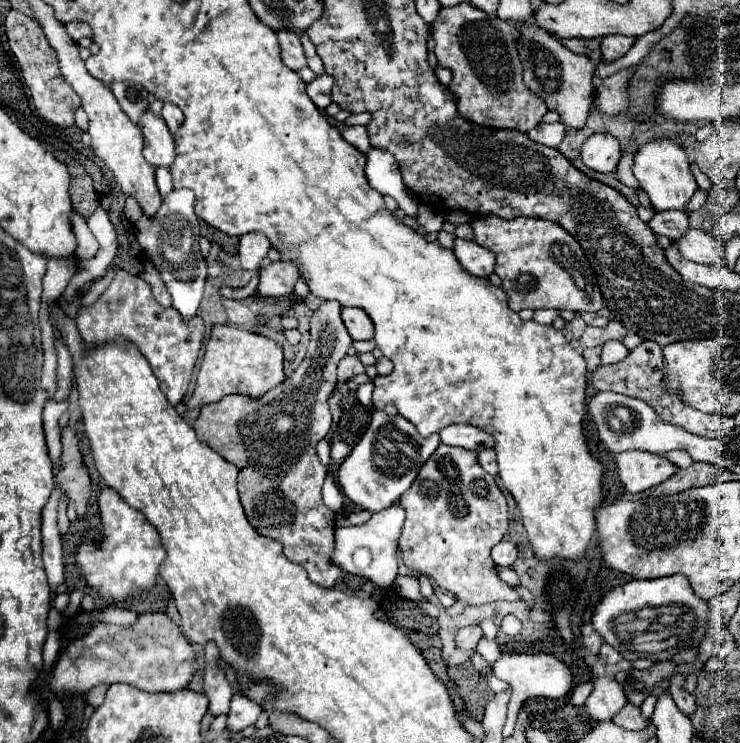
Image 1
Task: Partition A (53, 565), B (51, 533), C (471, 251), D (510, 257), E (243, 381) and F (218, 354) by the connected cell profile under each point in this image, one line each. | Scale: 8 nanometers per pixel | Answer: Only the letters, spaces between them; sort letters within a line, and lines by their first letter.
A B
C
D
E F

